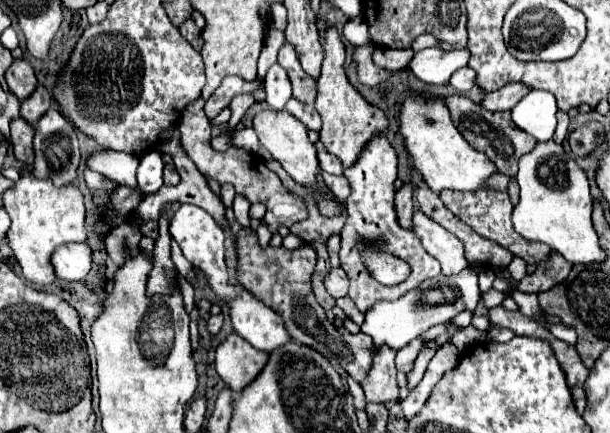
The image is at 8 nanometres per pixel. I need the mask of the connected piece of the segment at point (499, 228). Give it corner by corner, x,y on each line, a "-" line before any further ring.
442,190
440,192
440,200
444,202
444,206
454,212
462,222
466,222
472,230
476,230
480,236
494,240
496,244
504,246
506,250
510,250
514,256
524,258
528,264
538,264
542,260
546,260
550,256
548,246
544,246
542,242
528,242
526,238
520,238
520,234
516,234
512,230
512,222
510,222
510,198
508,194
498,194
498,192
454,192
454,190

